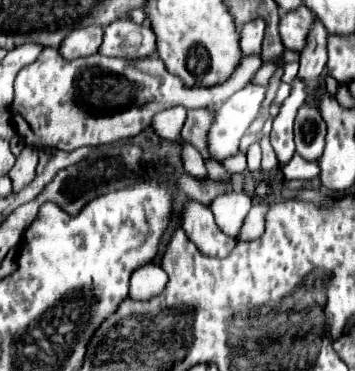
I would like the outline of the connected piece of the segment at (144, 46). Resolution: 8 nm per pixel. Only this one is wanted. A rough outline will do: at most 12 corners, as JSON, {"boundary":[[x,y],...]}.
{"boundary":[[120,19],[104,27],[98,53],[144,59],[156,53],[148,25]]}

